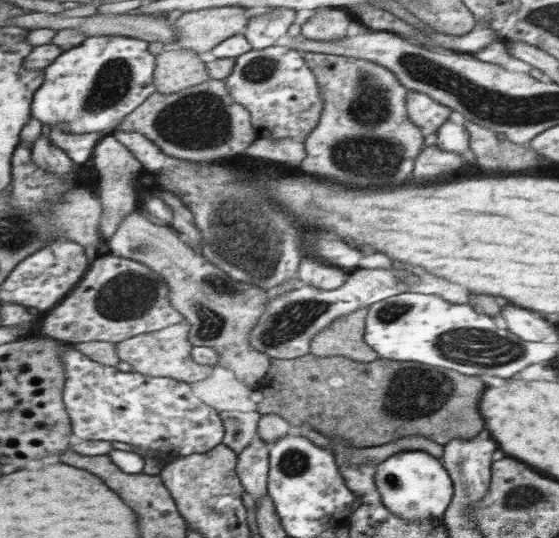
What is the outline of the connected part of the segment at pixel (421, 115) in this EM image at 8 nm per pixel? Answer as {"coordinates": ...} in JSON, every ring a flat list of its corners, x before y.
{"coordinates":[[408,90,407,118,419,129,435,133,448,120,450,109,432,101,425,93]]}

